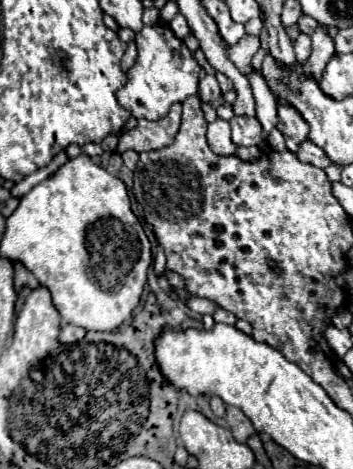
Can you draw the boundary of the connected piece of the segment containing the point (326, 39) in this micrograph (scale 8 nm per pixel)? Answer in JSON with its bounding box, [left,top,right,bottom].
[302,25,334,81]

